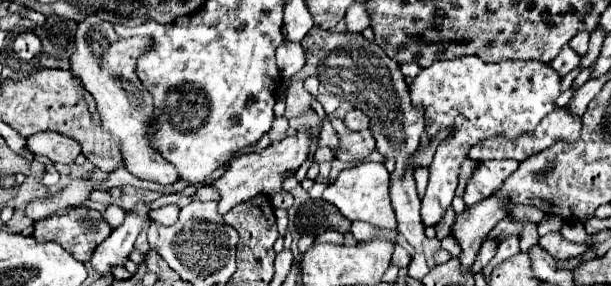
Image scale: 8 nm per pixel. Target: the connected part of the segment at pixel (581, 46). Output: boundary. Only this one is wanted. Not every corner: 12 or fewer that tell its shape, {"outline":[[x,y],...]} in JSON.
{"outline":[[578,33],[568,45],[578,57],[588,51],[590,33]]}

